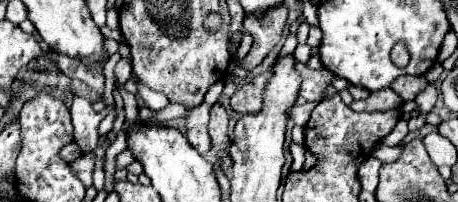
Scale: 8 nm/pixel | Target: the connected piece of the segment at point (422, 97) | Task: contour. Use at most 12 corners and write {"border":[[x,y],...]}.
{"border":[[430,84],[416,96],[420,112],[430,112],[438,90]]}

